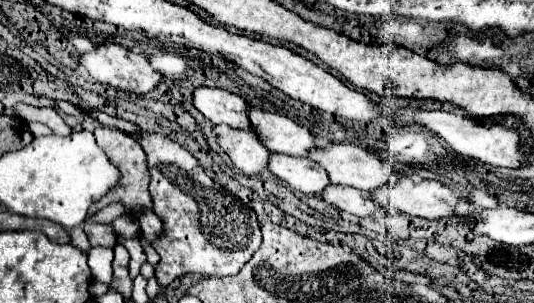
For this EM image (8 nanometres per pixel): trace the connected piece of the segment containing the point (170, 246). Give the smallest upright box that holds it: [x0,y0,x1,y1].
[140,133,262,287]

